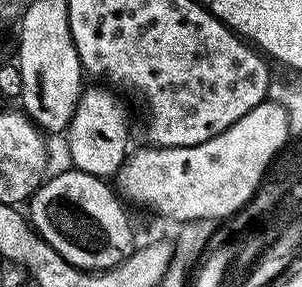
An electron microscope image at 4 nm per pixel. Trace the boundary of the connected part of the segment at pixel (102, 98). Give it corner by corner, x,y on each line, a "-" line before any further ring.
99,87
95,97
83,95
72,115
71,123
66,129
67,149
71,152
70,164
76,169
96,175
114,174
129,156
127,149
127,132
131,121
127,118
127,109
118,92
107,87

